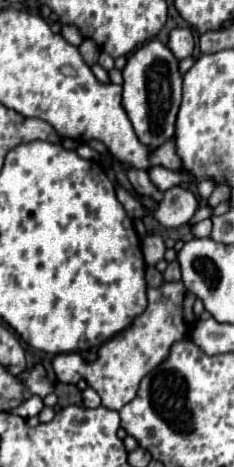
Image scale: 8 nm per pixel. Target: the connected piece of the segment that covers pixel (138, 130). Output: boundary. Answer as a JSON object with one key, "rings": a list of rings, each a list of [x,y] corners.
{"rings":[[[151,40],[129,56],[123,70],[123,78],[123,106],[129,114],[135,134],[141,144],[145,144],[149,150],[155,150],[167,140],[171,140],[175,130],[175,116],[181,104],[183,80],[177,70],[177,58],[165,44],[161,44],[159,40]]]}

